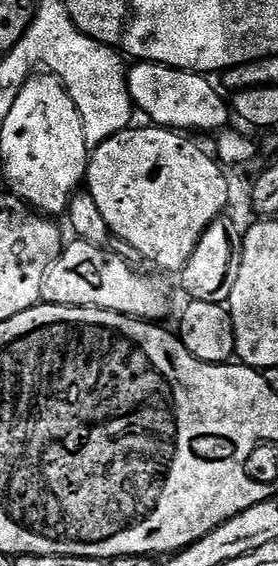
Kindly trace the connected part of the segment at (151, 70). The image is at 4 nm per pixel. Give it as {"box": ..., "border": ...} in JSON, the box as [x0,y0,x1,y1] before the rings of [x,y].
{"box":[127,61,230,133],"border":[[[136,61],[127,68],[129,95],[135,110],[149,115],[157,127],[167,127],[181,133],[212,131],[220,133],[229,126],[230,103],[220,96],[221,88],[211,83],[209,76],[195,71],[179,71],[161,63]]]}

